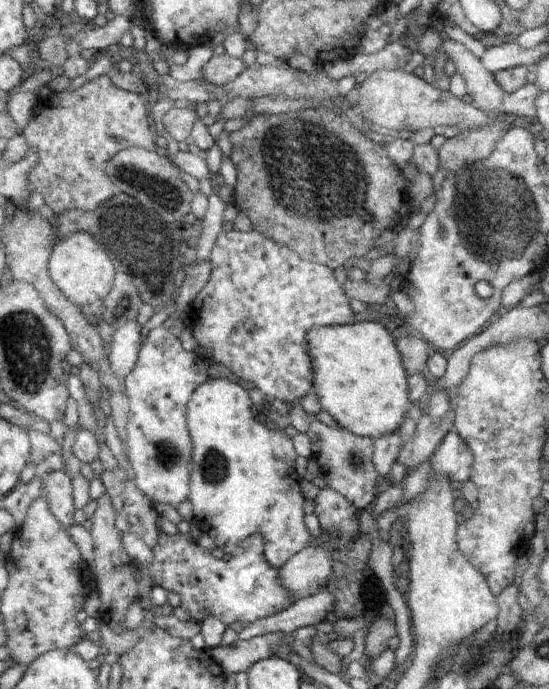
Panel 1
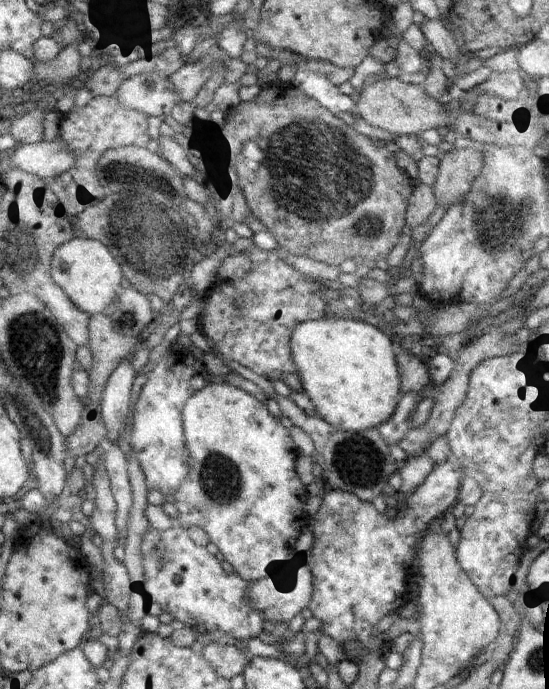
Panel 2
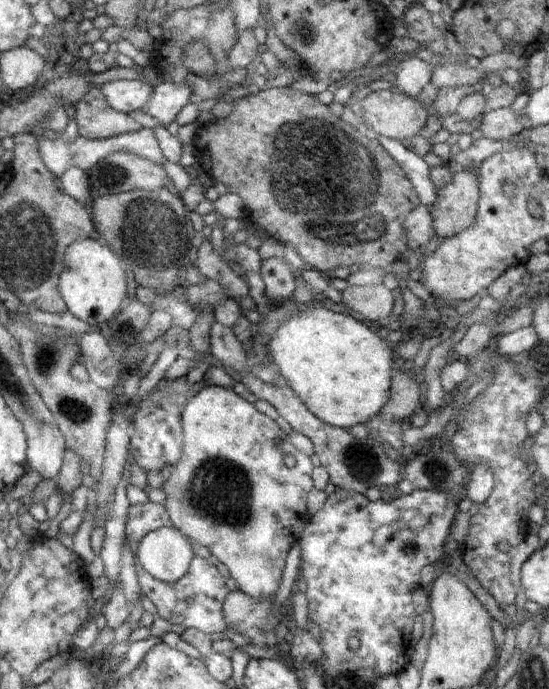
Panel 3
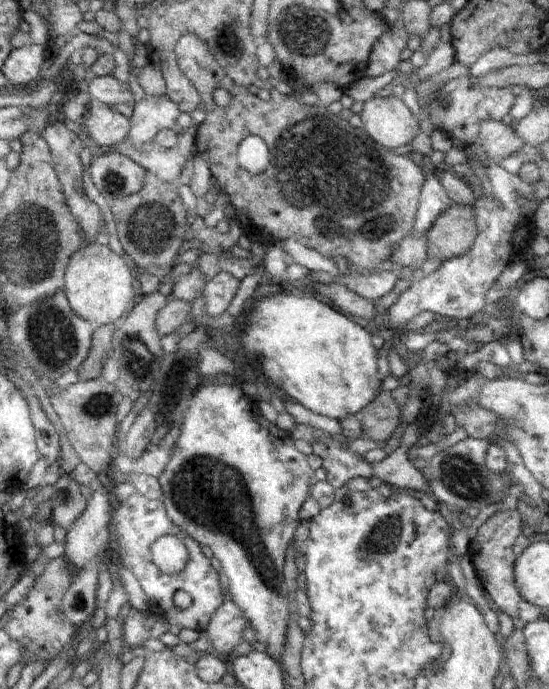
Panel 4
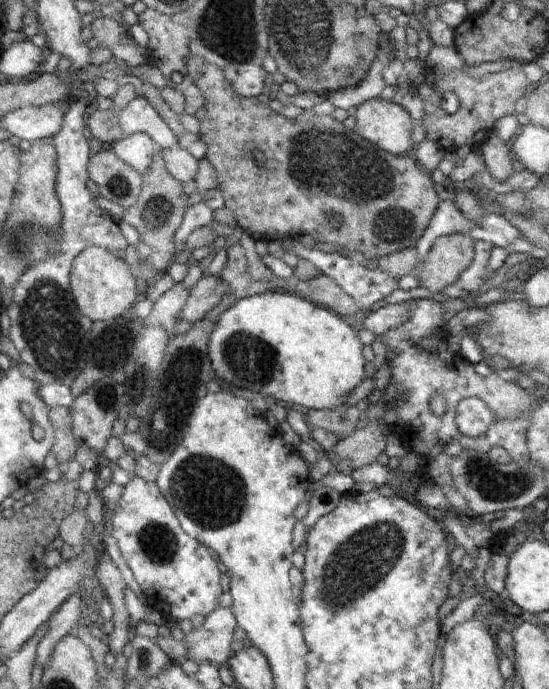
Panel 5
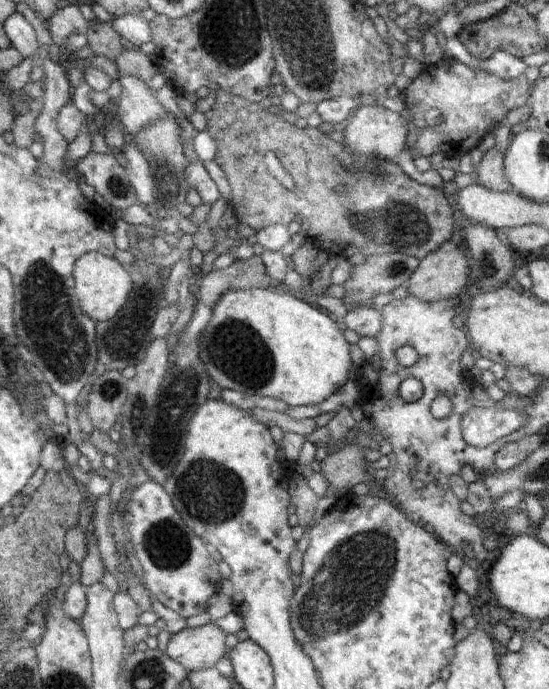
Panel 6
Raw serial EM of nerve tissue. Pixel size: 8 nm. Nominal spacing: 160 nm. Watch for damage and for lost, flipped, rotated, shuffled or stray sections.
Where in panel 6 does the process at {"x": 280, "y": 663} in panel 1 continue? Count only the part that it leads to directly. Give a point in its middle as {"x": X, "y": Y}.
{"x": 253, "y": 670}

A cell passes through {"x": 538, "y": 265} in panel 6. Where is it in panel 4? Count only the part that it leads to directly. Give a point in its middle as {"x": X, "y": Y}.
{"x": 536, "y": 298}

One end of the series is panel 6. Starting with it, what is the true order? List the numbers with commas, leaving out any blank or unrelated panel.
6, 5, 4, 3, 2, 1

